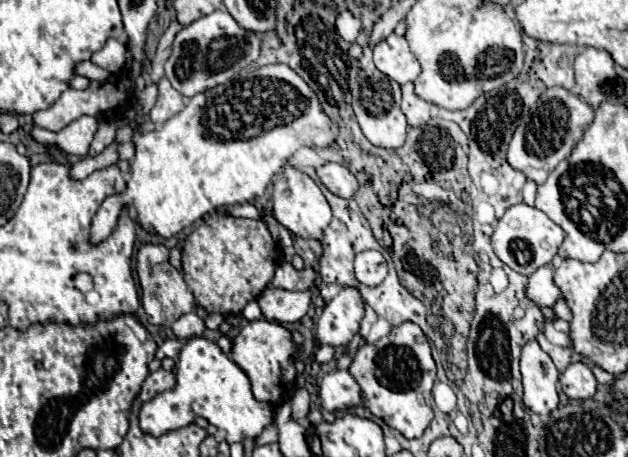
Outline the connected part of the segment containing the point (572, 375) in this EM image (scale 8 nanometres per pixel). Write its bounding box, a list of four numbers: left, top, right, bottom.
[560,362,596,400]

